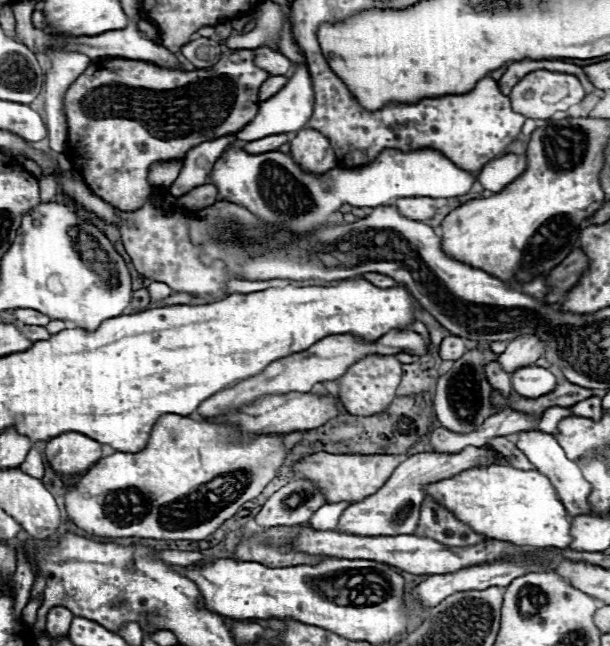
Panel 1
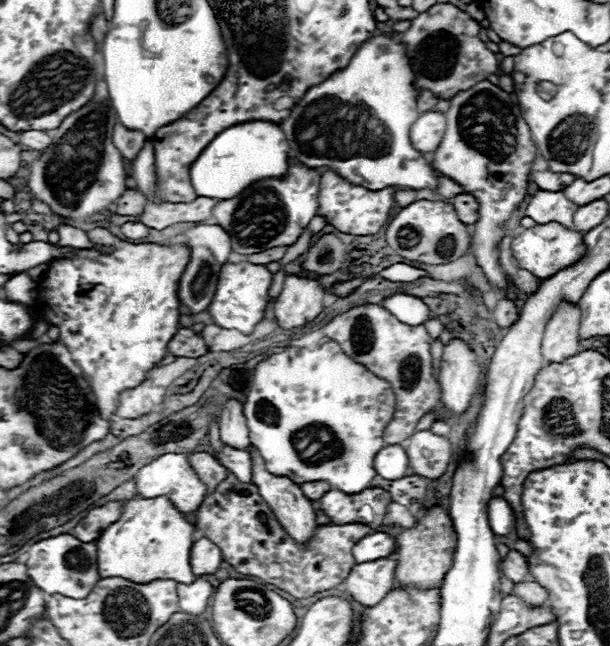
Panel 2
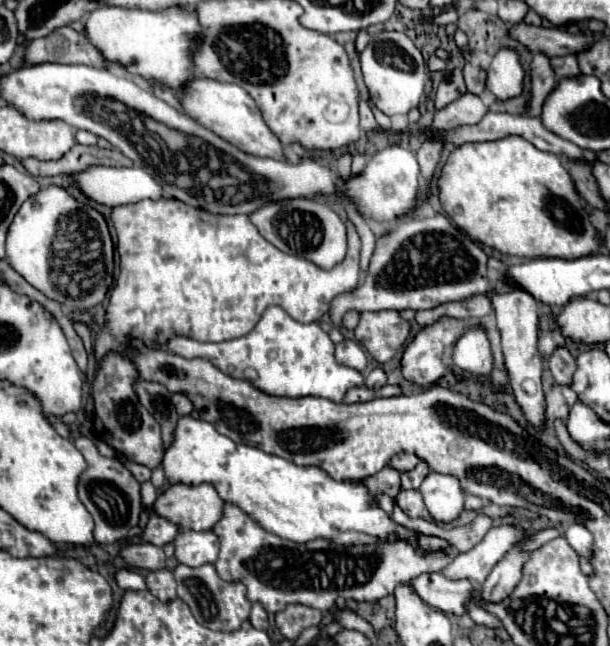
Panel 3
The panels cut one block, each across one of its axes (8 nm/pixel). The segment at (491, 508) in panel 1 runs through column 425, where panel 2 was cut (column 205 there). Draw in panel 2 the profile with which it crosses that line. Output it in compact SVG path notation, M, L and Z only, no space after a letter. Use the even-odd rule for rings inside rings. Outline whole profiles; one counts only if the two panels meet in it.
M162 454L156 460L152 460L150 464L142 466L138 470L138 474L134 476L136 482L136 490L140 496L144 498L156 498L156 496L166 496L180 512L194 512L198 510L198 506L204 500L206 494L206 486L198 480L196 472L192 470L190 462L188 462L188 454Z

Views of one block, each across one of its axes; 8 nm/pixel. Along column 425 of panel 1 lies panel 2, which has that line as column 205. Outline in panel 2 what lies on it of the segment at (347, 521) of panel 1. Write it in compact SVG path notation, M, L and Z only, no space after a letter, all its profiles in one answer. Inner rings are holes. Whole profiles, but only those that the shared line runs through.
M194 452L188 456L188 462L206 484L206 496L212 494L212 490L216 490L216 486L228 476L228 470L208 452Z

